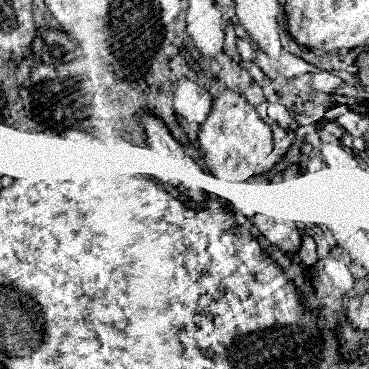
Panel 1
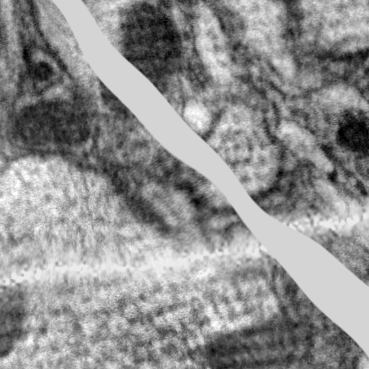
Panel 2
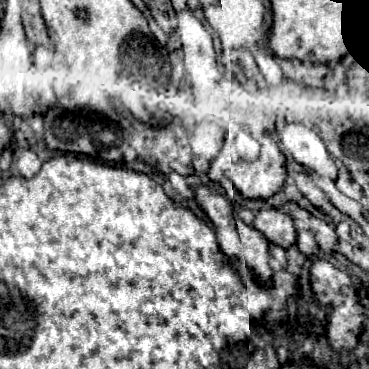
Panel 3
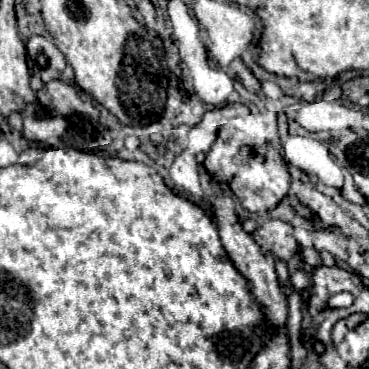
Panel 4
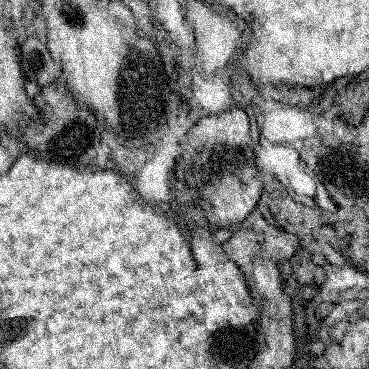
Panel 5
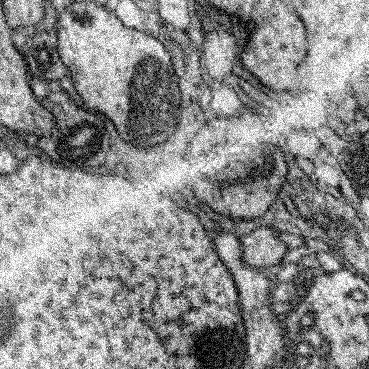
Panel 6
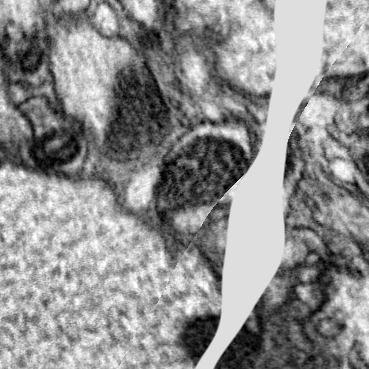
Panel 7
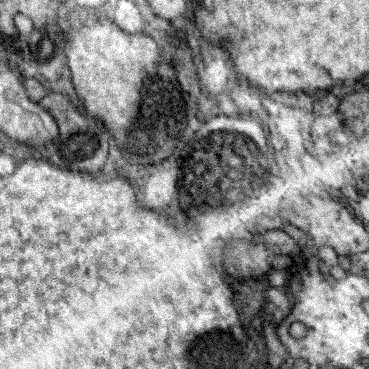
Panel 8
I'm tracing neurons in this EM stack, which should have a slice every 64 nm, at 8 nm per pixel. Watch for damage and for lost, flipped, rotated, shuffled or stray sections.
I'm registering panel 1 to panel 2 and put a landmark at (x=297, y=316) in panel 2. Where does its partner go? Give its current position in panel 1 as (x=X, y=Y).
(x=309, y=329)

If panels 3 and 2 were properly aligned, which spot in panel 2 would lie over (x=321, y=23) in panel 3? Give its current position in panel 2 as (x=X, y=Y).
(x=342, y=20)

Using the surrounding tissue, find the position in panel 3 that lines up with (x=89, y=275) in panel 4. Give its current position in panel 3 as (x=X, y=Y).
(x=87, y=290)

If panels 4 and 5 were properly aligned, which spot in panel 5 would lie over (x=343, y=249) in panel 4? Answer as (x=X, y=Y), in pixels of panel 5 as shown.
(x=346, y=245)

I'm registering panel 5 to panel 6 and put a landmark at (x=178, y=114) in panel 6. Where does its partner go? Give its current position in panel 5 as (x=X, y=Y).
(x=168, y=115)

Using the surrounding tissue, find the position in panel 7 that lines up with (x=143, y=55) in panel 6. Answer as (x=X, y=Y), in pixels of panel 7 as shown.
(x=120, y=58)

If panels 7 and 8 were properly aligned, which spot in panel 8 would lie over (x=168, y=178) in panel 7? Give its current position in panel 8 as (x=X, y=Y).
(x=188, y=173)

